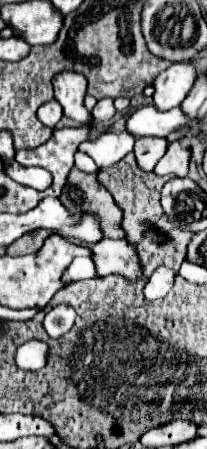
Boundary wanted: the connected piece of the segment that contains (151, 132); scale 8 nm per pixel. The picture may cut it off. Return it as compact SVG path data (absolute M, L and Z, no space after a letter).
M153 104L132 111L126 119L126 131L134 137L166 137L182 125L186 125L186 117L178 107L172 111L158 111Z

